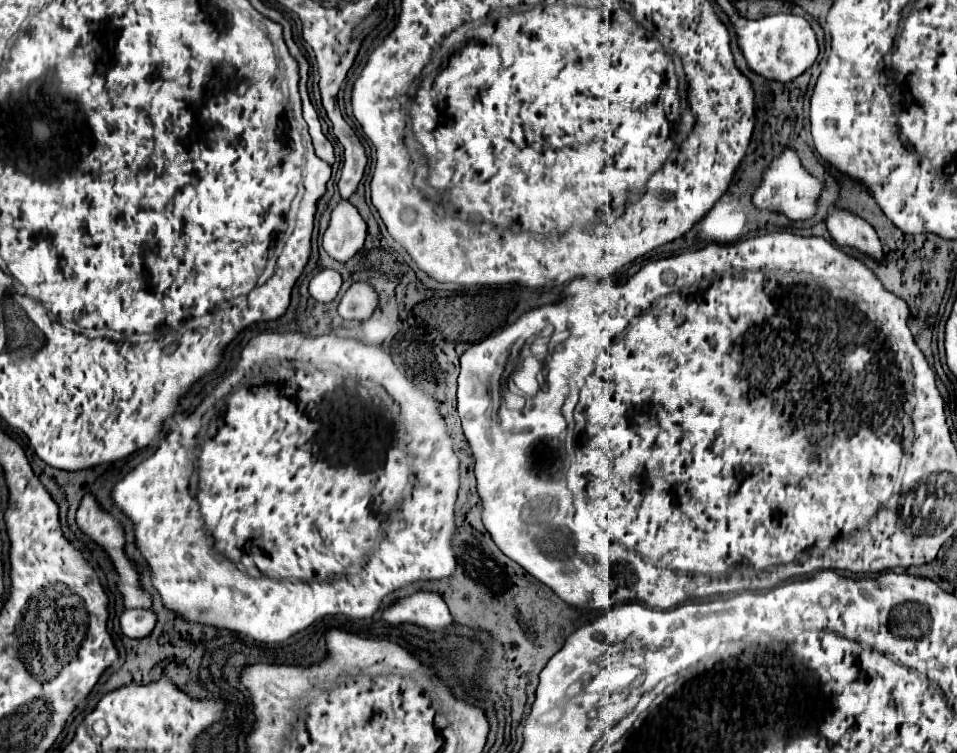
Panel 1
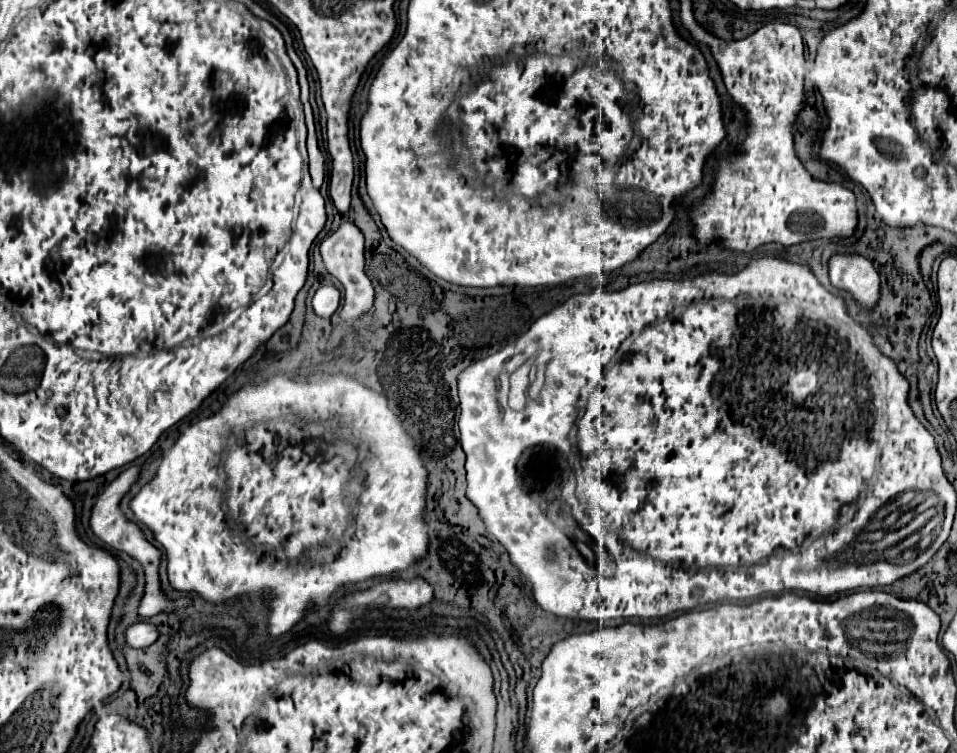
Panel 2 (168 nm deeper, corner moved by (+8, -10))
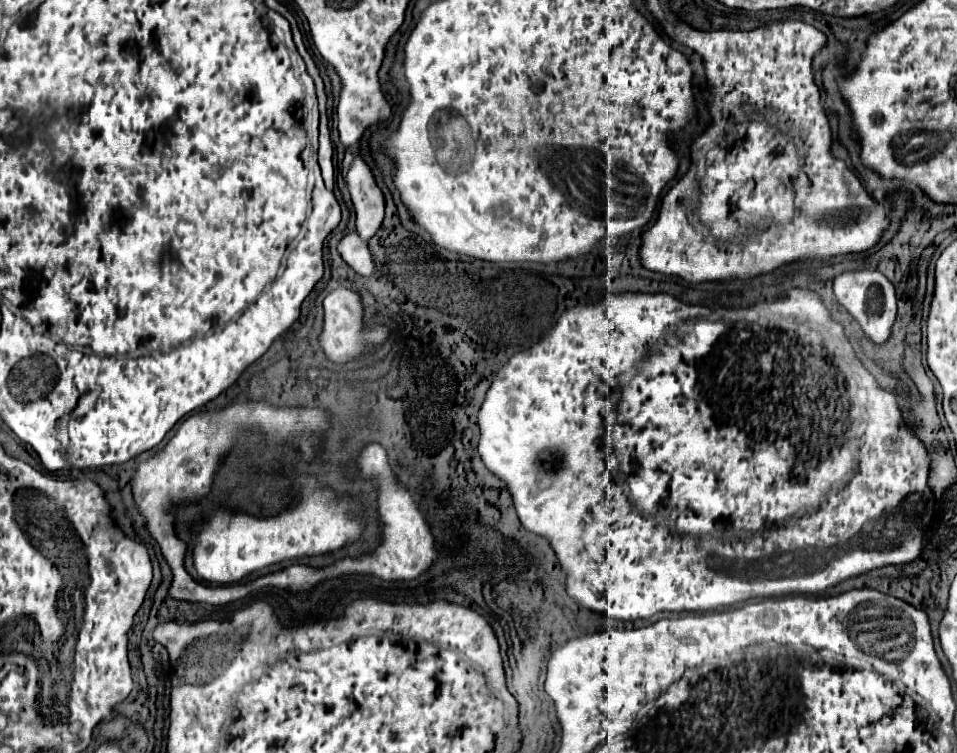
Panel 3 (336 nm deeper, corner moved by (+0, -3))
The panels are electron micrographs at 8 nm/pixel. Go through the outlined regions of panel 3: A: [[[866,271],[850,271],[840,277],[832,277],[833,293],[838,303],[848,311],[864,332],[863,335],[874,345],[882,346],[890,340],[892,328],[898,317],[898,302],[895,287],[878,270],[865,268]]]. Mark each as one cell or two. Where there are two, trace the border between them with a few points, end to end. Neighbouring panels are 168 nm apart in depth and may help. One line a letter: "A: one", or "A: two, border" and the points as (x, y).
A: one

